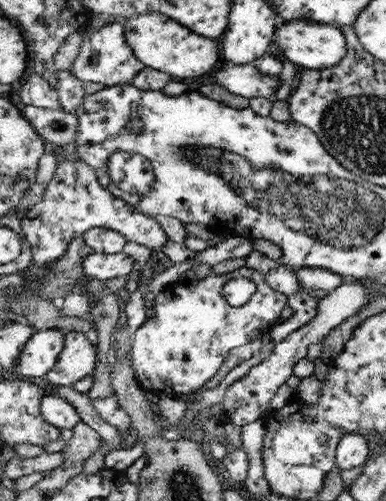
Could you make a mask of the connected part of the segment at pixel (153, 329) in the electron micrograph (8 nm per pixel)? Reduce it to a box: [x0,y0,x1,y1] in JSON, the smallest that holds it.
[133,267,288,399]

